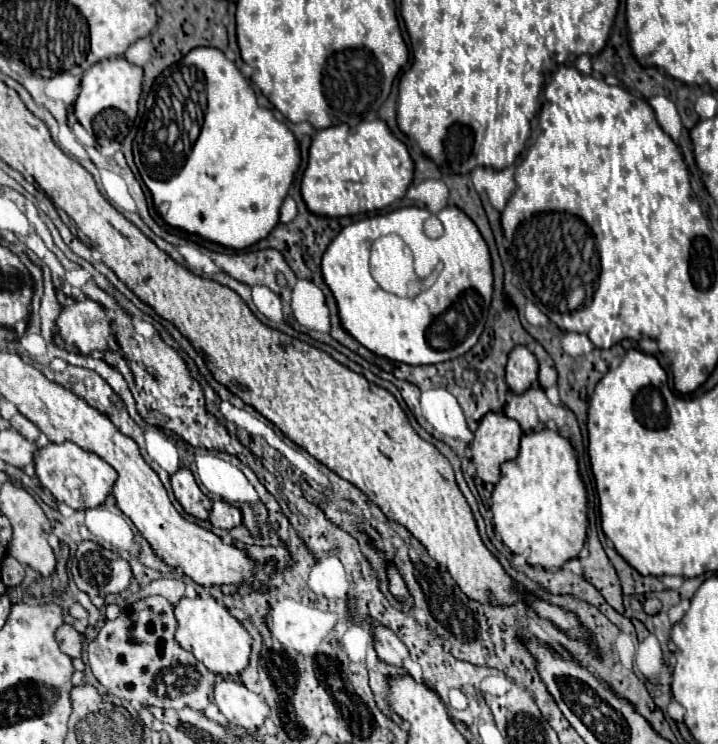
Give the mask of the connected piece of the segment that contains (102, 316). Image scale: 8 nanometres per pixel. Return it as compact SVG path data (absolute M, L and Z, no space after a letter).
M90 298L66 306L58 318L58 328L64 342L78 348L82 354L90 354L94 350L104 352L112 338L106 310Z

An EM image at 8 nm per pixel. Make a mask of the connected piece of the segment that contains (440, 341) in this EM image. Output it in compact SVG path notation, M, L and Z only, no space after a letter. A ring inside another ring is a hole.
M410 206L348 224L322 258L322 276L336 298L344 330L370 352L404 364L438 364L466 354L478 342L478 332L484 330L492 300L492 260L476 224L458 206L446 206L438 214L444 222L444 234L432 240L422 230L428 216L430 210ZM392 232L402 240L432 244L444 266L434 286L414 298L384 292L370 274L370 244Z

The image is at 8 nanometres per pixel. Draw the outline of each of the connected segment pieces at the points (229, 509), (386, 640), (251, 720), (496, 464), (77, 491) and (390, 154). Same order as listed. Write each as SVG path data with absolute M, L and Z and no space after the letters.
M218 500L212 506L210 522L212 522L212 526L232 530L234 526L242 524L242 512L240 512L240 508L236 508L236 506L232 506L232 504L224 502L224 500Z
M374 624L374 634L376 634L374 648L378 652L378 658L386 664L402 666L404 658L410 656L404 642L394 632L390 632L390 628L382 628L380 624Z
M220 680L214 688L214 702L226 720L240 728L262 728L270 714L268 704L242 682Z
M488 412L480 420L470 450L478 476L484 482L496 484L500 480L500 464L518 454L520 438L522 428L518 428L516 420L510 420L504 414Z
M62 442L62 444L48 444L46 448L38 450L38 456L34 458L36 476L40 484L52 492L52 496L58 502L66 502L74 510L86 510L100 506L112 492L112 486L116 482L116 470L104 462L100 456L82 450L74 442Z
M380 118L370 122L366 120L354 128L350 128L348 124L328 126L318 130L318 134L312 140L308 168L302 178L302 198L308 204L308 210L318 216L338 218L360 212L374 212L400 200L406 194L408 186L412 184L412 178L414 178L414 160L410 158L408 146L392 134L392 130L384 120Z

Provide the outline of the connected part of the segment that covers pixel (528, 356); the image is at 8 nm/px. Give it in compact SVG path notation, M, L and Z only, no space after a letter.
M516 346L508 354L508 366L506 366L506 382L512 392L526 392L534 382L538 380L538 362L536 356L524 348Z

